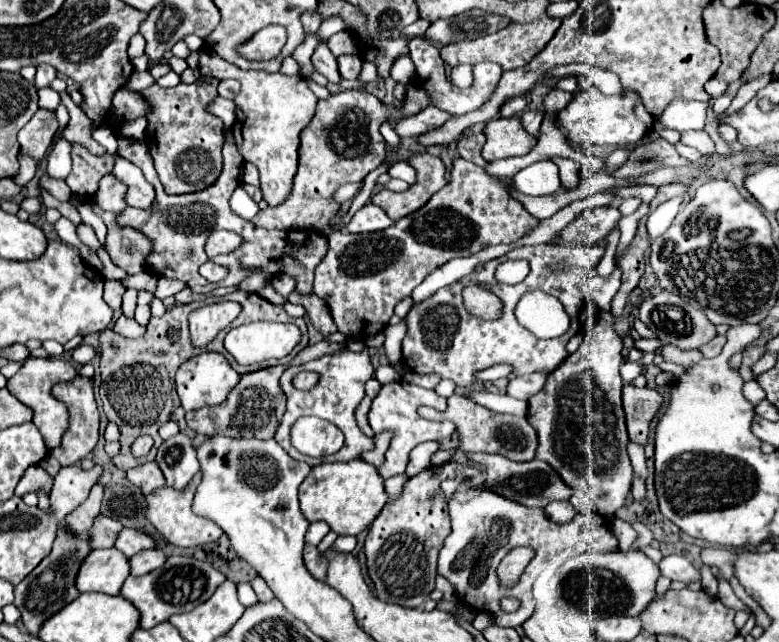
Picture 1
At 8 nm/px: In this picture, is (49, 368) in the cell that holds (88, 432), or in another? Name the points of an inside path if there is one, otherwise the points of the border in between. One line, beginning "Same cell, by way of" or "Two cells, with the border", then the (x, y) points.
Two cells, with the border (50, 452), (61, 445), (62, 437), (69, 427), (70, 418), (68, 406), (53, 394), (53, 388), (57, 384), (74, 382), (76, 377), (79, 376)

